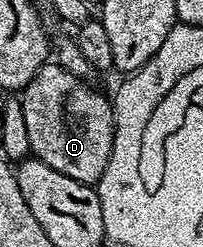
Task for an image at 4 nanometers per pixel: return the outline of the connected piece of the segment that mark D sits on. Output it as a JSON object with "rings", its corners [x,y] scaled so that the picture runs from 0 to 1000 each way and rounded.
{"rings":[[[227,259],[148,324],[148,340],[108,368],[118,466],[128,470],[128,534],[148,547],[158,623],[202,640],[246,680],[305,696],[305,713],[345,713],[345,729],[384,729],[468,745],[493,733],[502,696],[542,648],[552,611],[552,417],[507,397],[483,368],[384,304],[355,304],[325,275],[281,259]]]}

